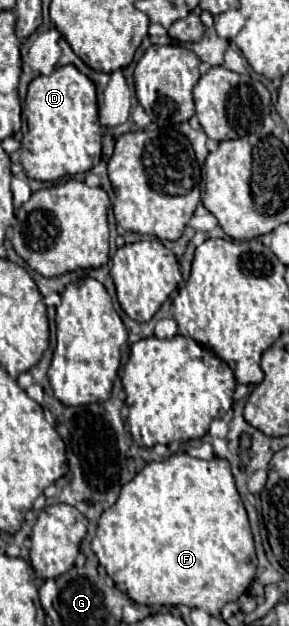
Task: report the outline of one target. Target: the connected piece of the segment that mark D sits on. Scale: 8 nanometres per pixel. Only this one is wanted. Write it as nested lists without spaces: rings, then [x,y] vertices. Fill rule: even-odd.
[[[72,64],[56,68],[50,76],[38,76],[28,86],[26,96],[28,132],[22,138],[20,162],[28,178],[54,182],[66,174],[88,172],[94,168],[94,158],[100,158],[102,126],[98,122],[96,88]]]

